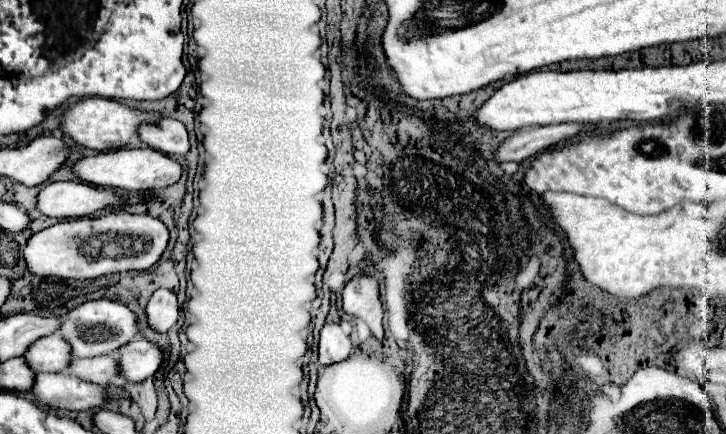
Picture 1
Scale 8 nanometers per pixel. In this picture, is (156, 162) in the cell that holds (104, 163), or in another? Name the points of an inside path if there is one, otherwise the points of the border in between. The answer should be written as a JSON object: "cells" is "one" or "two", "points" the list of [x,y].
{"cells":"one","points":[[131,171]]}

